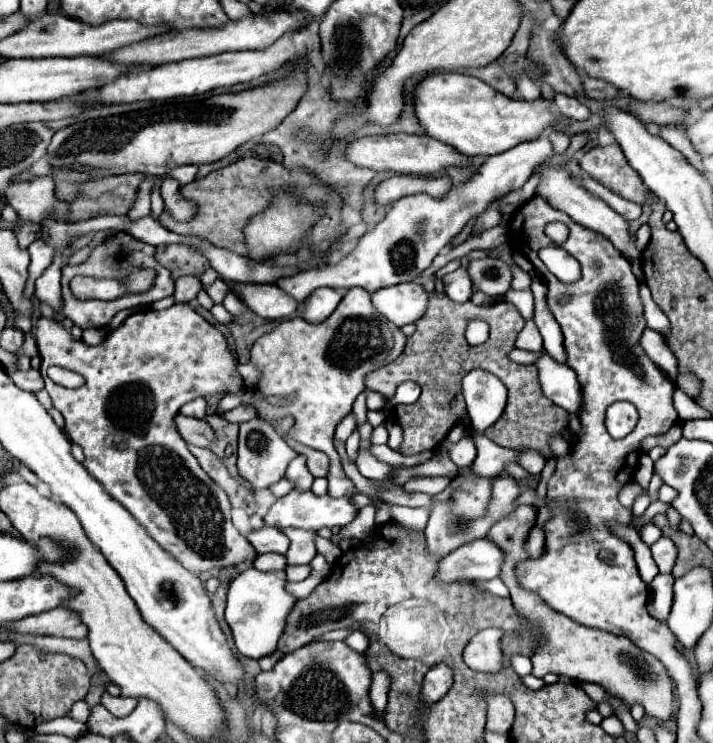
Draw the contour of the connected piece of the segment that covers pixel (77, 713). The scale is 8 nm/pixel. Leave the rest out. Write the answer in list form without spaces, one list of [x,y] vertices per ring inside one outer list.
[[[79,700],[67,712],[67,716],[73,718],[73,720],[79,720],[79,722],[87,722],[87,718],[89,718],[89,706],[83,700]]]

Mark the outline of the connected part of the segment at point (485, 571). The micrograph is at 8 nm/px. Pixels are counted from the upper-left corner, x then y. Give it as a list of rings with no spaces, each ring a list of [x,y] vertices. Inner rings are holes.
[[[479,538],[453,550],[439,562],[439,578],[443,582],[467,580],[491,580],[501,572],[505,552],[489,538]]]

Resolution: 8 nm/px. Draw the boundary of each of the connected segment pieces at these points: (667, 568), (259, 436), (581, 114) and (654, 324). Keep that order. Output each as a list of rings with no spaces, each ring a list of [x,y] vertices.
[[[661,538],[651,546],[653,558],[659,566],[659,572],[671,572],[673,564],[675,564],[675,556],[677,556],[677,548],[673,542],[669,542],[669,538]]]
[[[253,418],[253,420],[241,424],[237,454],[239,454],[239,460],[237,460],[239,476],[243,480],[247,480],[253,490],[269,488],[271,484],[279,482],[287,470],[287,464],[297,456],[297,452],[291,450],[287,446],[287,442],[265,420],[259,420],[259,418]]]
[[[557,94],[553,102],[557,104],[559,112],[561,112],[563,116],[567,116],[567,118],[587,120],[587,118],[591,116],[591,112],[589,112],[589,108],[587,108],[585,104],[581,104],[581,102],[575,100],[575,98],[569,98],[569,96],[565,96],[565,94]]]
[[[641,284],[641,300],[643,300],[643,306],[645,306],[645,318],[647,318],[647,326],[657,330],[659,334],[663,336],[669,336],[669,320],[667,316],[661,312],[659,306],[655,306],[653,298],[651,298],[651,292],[645,284]]]

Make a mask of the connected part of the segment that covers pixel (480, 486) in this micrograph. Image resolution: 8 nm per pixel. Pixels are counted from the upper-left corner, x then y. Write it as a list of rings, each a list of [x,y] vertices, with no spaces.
[[[467,478],[455,492],[453,516],[461,522],[469,522],[485,514],[491,498],[491,478]]]

